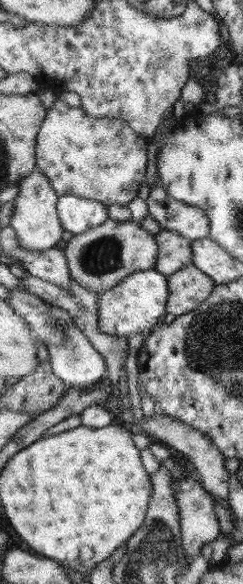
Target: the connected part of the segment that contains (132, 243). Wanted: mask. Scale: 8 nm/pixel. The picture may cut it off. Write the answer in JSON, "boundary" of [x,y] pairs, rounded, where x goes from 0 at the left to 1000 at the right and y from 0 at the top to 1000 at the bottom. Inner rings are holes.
{"boundary":[[[444,373],[416,387],[296,402],[259,430],[284,447],[296,479],[424,502],[556,464],[630,461],[654,435],[654,416],[638,402],[564,385],[564,378]]]}

